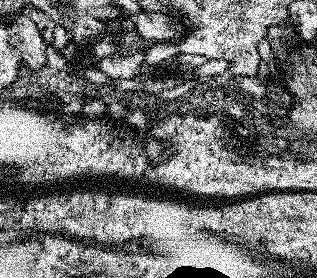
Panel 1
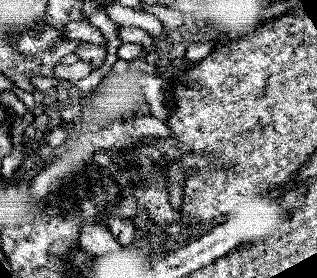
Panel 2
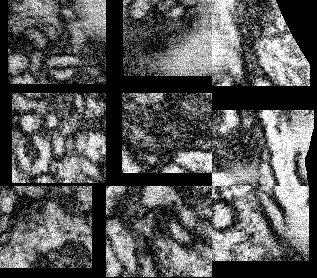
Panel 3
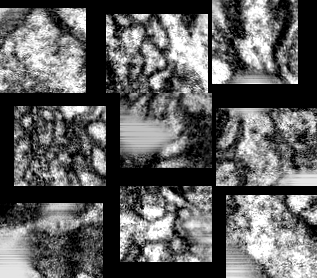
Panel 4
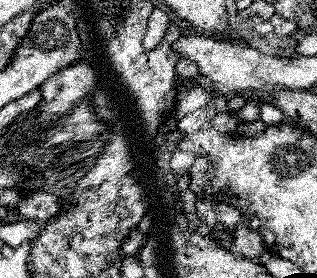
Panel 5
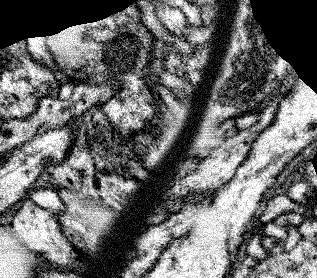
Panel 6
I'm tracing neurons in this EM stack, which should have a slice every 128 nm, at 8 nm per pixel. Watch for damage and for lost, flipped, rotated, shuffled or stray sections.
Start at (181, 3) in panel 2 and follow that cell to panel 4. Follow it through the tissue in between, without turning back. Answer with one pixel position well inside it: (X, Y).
(255, 151)

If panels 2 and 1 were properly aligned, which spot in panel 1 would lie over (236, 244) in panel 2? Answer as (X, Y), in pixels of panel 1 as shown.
(139, 265)

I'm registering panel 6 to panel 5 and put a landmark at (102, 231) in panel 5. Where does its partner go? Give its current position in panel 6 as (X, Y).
(41, 109)

